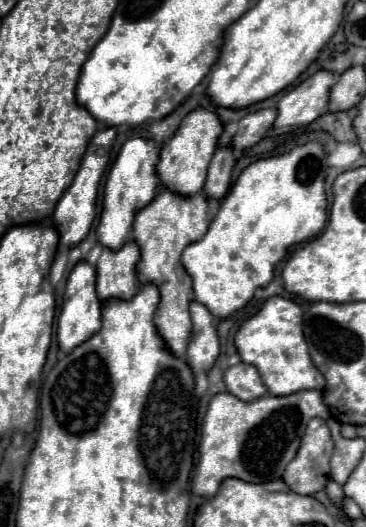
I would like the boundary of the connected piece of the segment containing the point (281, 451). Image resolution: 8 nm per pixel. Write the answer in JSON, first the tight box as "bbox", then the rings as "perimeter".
{"bbox":[192,390,330,496],"perimeter":[[[302,390],[290,396],[266,394],[254,402],[244,402],[230,392],[220,392],[210,400],[202,422],[200,460],[192,476],[192,494],[214,496],[224,478],[240,478],[244,482],[280,480],[288,462],[296,456],[306,424],[314,418],[330,418],[320,390]]]}

